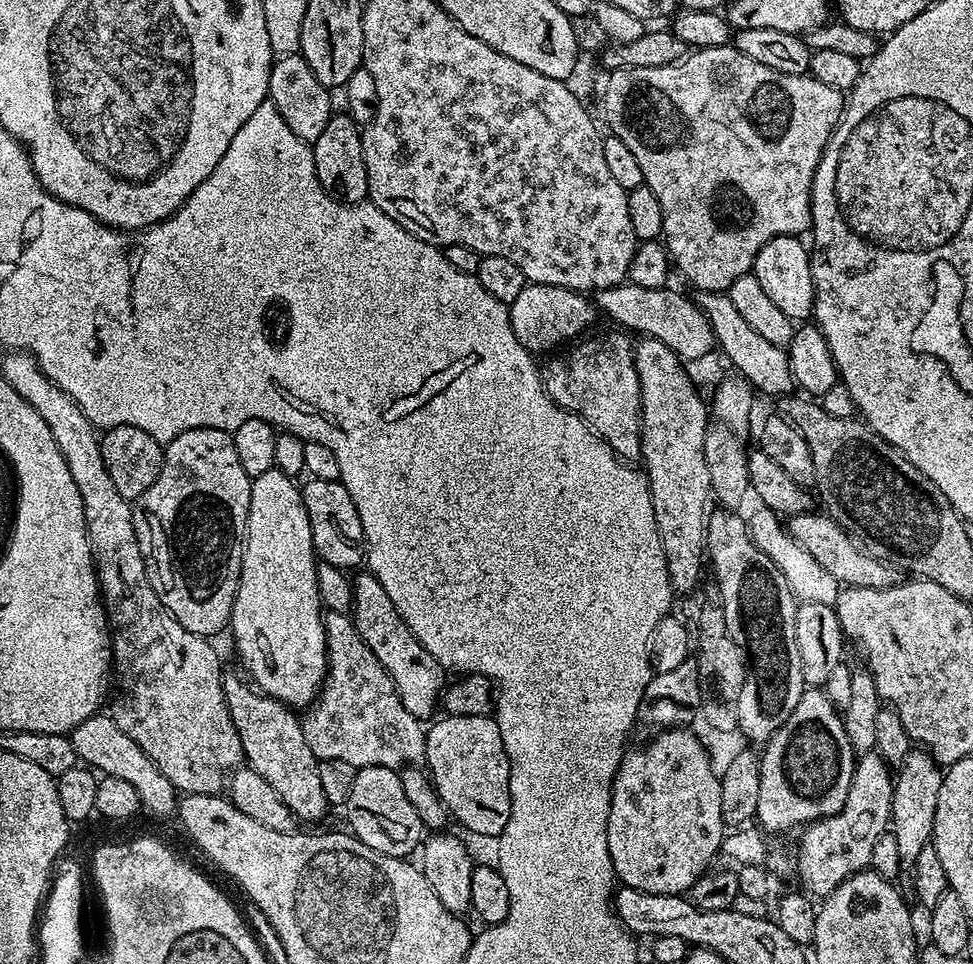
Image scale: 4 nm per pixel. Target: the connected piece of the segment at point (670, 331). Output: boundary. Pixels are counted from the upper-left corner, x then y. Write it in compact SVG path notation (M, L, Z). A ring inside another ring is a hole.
M634 283L629 287L611 290L595 298L605 317L620 324L623 329L640 330L670 346L684 360L696 360L709 354L714 344L714 332L707 318L690 302L687 295L670 290L671 287L646 289Z

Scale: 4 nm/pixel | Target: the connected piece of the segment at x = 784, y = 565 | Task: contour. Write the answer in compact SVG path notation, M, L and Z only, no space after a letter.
M763 506L757 507L757 511L749 515L752 538L757 551L762 553L775 565L783 578L785 585L795 599L819 602L822 605L833 607L840 595L840 587L834 582L830 574L827 574L816 560L816 556L802 544L801 546L782 528L783 523L774 511Z

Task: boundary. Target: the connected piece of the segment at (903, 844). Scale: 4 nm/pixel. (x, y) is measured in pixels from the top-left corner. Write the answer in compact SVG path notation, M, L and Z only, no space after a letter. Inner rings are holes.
M914 748L909 749L895 769L890 788L888 800L888 815L890 814L892 822L890 840L896 850L897 861L901 865L903 863L908 866L913 865L924 845L931 839L929 834L931 814L934 810L937 787L939 787L939 769L935 761L933 764L930 760L931 755L926 754L916 752Z

